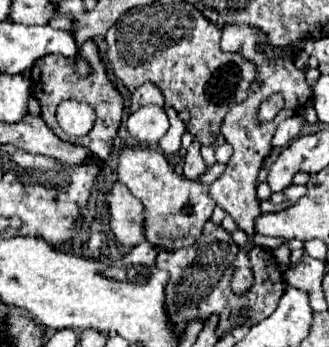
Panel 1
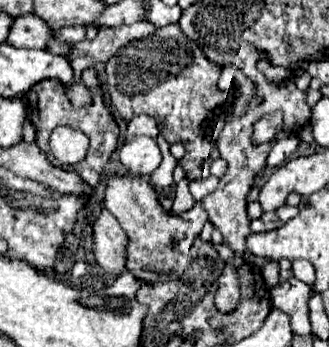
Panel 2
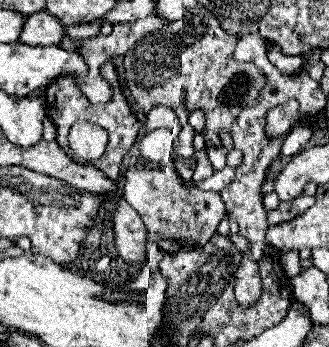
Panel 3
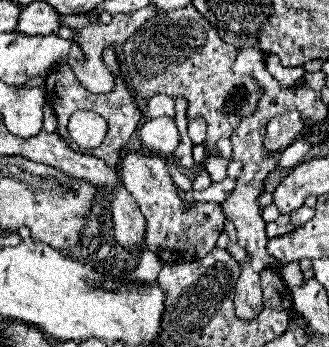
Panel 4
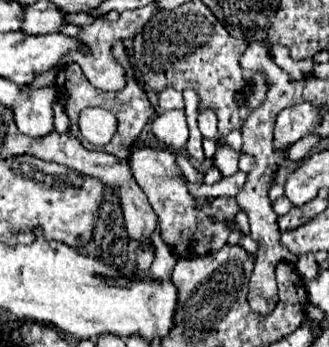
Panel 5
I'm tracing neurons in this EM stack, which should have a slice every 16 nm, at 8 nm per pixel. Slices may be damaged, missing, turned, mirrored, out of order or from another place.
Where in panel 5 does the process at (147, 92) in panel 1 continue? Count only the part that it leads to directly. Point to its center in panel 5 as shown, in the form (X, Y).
(170, 100)

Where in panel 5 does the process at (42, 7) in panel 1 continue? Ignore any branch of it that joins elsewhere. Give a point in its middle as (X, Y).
(42, 17)

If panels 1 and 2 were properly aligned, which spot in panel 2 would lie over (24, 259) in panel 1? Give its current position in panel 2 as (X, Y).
(7, 282)

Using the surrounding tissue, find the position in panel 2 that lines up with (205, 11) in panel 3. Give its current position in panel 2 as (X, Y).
(189, 42)

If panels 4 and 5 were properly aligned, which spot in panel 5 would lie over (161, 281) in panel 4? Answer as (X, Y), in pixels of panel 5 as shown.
(176, 276)

